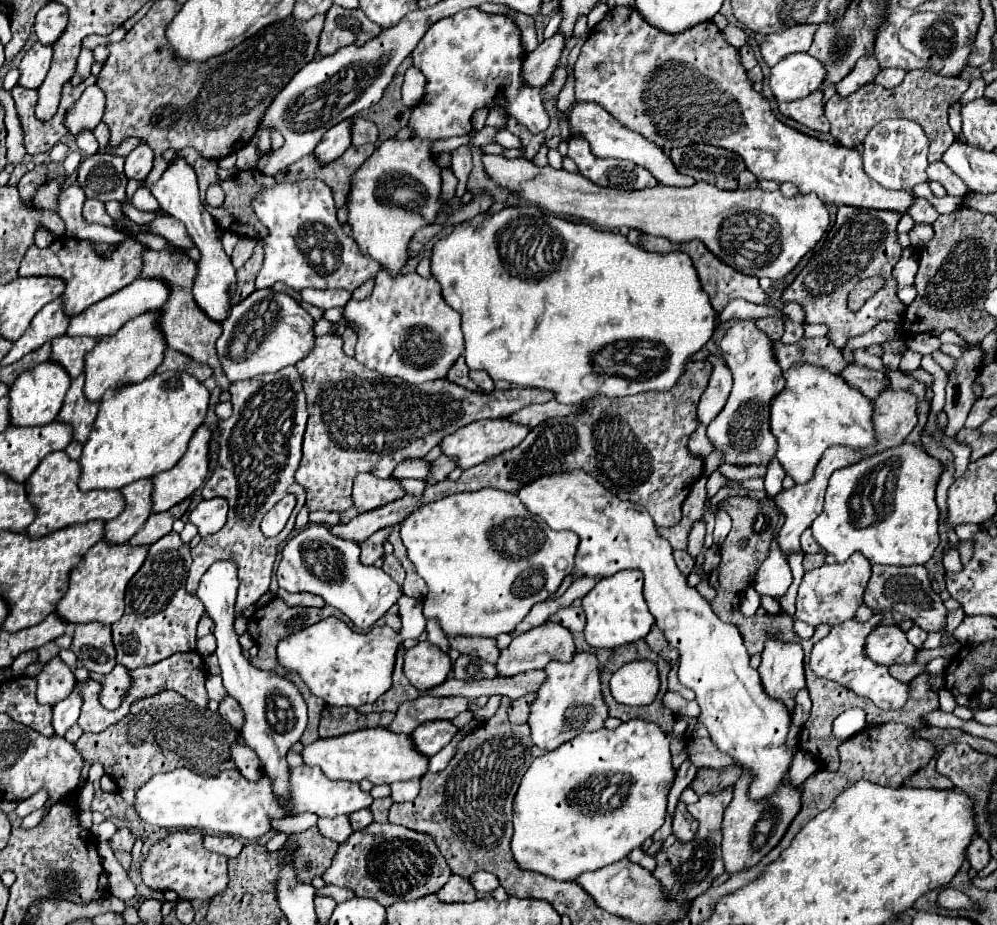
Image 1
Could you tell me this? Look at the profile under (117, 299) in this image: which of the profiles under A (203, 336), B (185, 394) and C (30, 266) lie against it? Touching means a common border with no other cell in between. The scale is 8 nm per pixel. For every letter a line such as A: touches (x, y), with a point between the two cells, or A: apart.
A: touches (161, 281)
B: apart
C: touches (103, 299)

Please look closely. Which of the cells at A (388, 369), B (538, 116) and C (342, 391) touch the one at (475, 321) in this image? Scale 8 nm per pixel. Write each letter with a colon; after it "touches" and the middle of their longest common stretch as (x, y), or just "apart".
A: touches (453, 309)
B: apart
C: touches (537, 387)

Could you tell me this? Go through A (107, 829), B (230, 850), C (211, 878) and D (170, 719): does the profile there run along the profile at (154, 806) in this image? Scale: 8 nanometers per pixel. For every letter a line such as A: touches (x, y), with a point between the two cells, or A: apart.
A: apart
B: touches (226, 835)
C: touches (191, 830)
D: touches (176, 769)

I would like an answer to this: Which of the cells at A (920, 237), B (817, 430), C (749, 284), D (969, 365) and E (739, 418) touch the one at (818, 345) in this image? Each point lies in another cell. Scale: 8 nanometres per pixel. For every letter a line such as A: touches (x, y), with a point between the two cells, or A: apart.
A: apart
B: touches (812, 364)
C: apart
D: apart
E: touches (775, 358)

